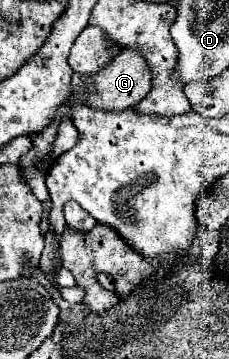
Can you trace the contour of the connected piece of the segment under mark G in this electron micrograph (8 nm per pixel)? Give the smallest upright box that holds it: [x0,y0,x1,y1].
[61,49,151,119]

